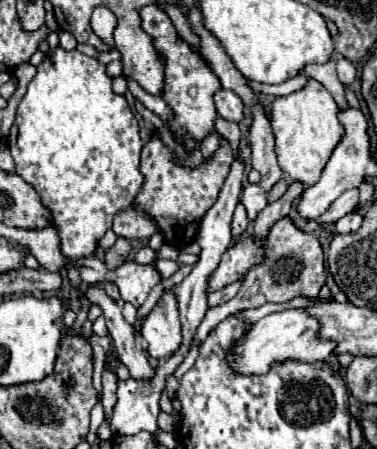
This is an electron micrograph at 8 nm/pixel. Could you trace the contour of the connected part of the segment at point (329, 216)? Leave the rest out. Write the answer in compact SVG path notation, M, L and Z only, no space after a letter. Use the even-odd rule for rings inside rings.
M358 188L346 190L340 198L336 198L332 202L332 206L320 216L320 222L336 222L342 216L346 216L348 212L352 212L352 208L358 204Z

